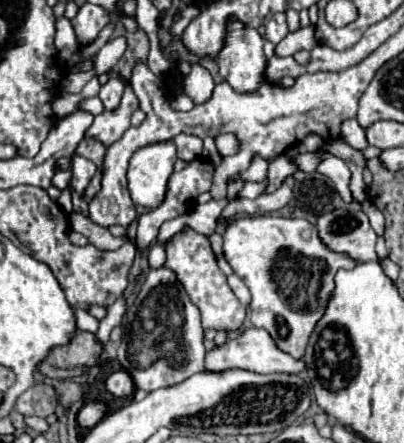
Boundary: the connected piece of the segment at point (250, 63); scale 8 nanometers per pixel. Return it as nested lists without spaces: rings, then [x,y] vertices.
[[[230,23],[224,49],[218,55],[220,75],[238,93],[254,93],[266,81],[264,39],[256,29],[246,29],[240,23]]]

